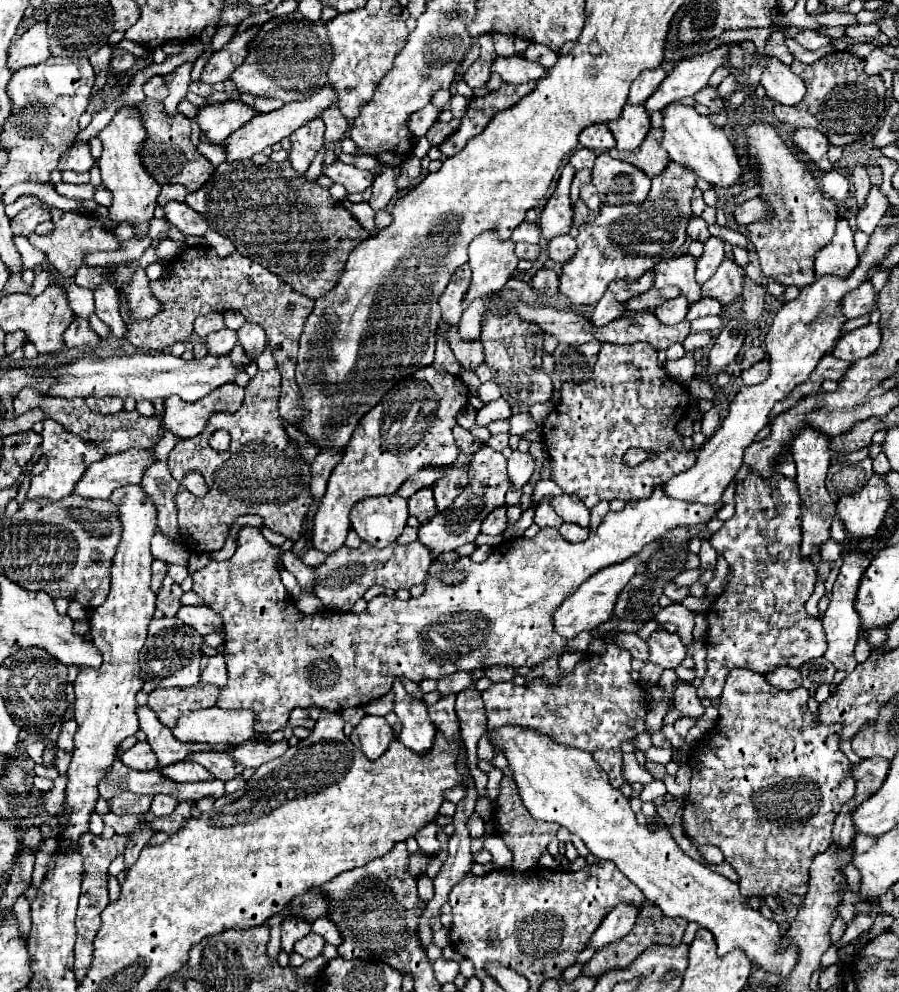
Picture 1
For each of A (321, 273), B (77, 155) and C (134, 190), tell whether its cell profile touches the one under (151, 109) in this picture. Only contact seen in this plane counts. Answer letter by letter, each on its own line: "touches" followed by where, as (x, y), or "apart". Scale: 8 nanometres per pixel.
A: touches (204, 183)
B: apart
C: touches (143, 148)

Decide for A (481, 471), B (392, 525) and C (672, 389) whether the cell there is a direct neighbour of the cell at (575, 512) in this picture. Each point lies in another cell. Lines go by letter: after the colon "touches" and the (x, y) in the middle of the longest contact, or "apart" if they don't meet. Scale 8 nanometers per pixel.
A: apart
B: apart
C: touches (579, 499)

